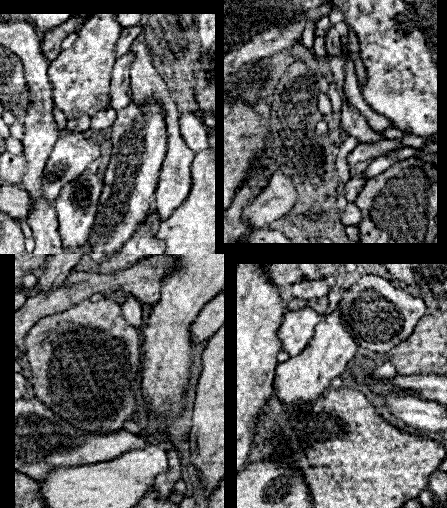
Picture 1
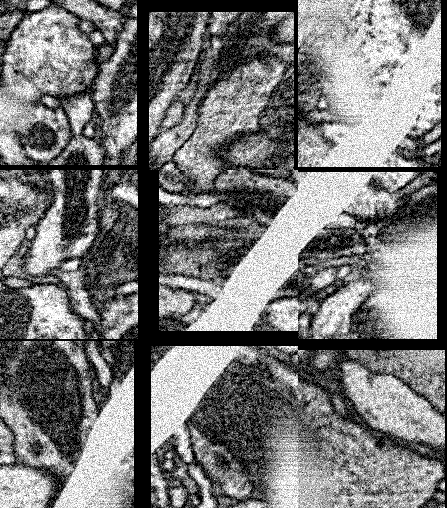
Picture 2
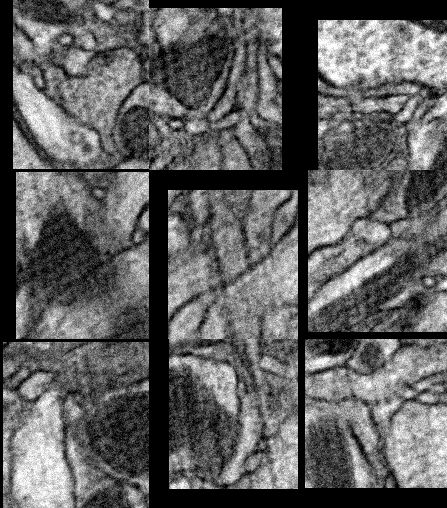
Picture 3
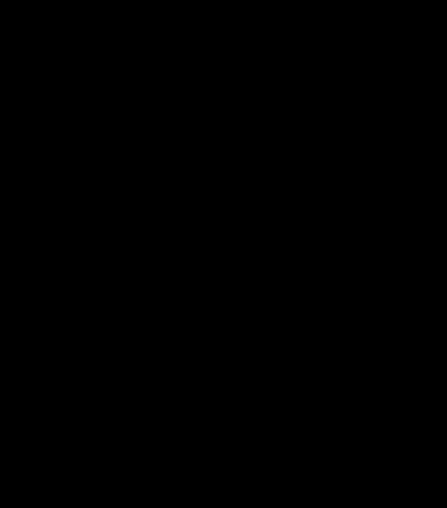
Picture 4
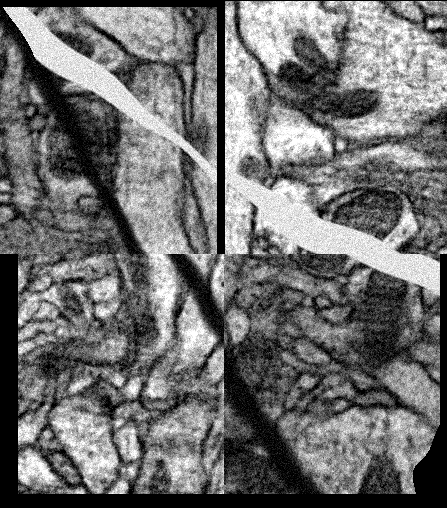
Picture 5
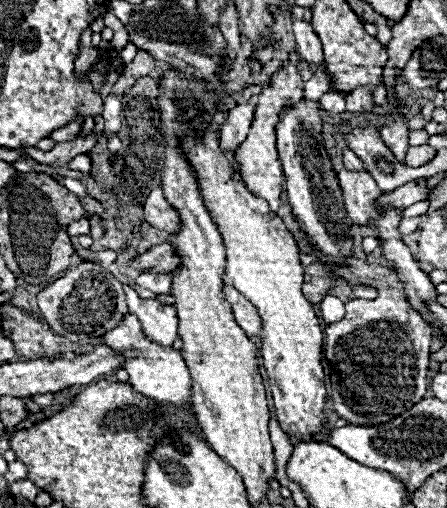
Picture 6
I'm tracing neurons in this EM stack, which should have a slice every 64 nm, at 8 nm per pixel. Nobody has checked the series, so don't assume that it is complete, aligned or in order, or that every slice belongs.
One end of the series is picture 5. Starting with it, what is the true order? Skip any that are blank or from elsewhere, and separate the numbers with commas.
5, 6, 1, 3, 2

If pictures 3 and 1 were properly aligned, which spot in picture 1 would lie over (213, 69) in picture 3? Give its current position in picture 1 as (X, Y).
(396, 183)

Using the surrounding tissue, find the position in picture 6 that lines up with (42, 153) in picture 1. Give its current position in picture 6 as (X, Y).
(395, 139)

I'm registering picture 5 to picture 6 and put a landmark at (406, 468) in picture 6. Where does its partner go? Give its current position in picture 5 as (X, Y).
(54, 25)

